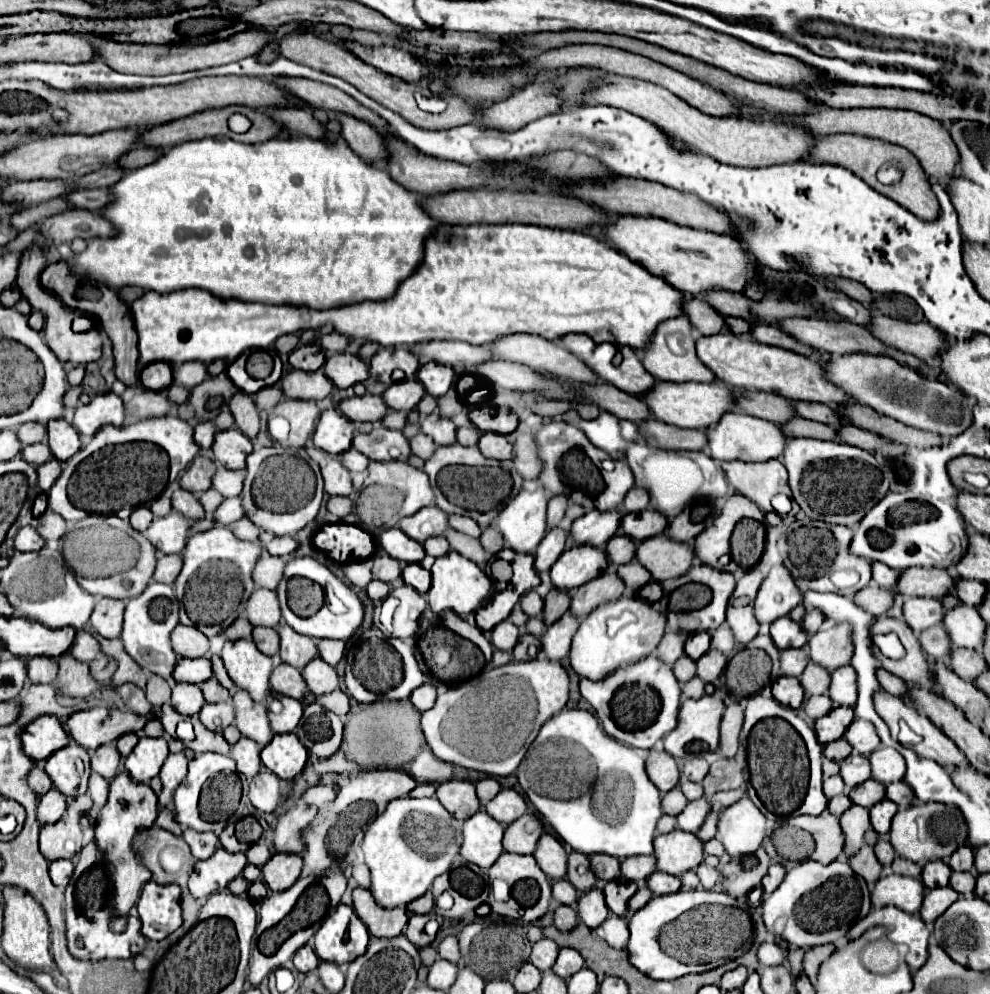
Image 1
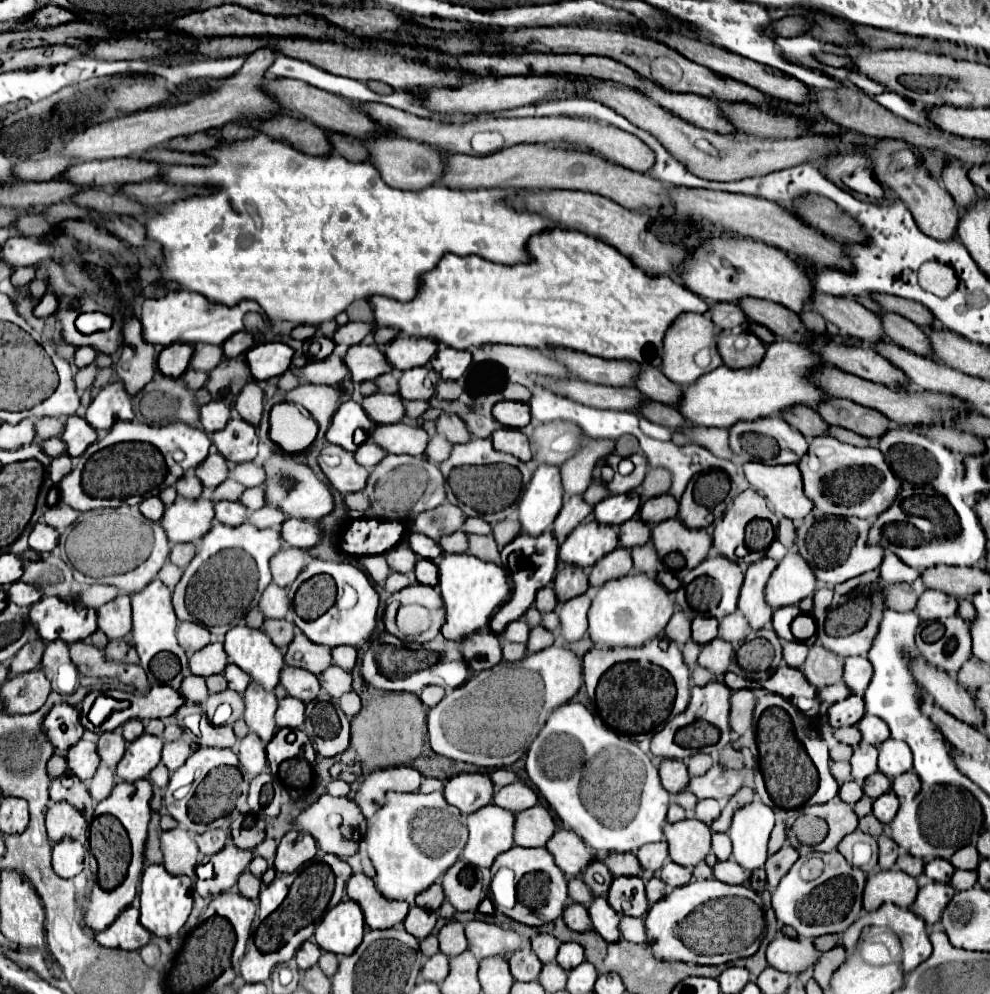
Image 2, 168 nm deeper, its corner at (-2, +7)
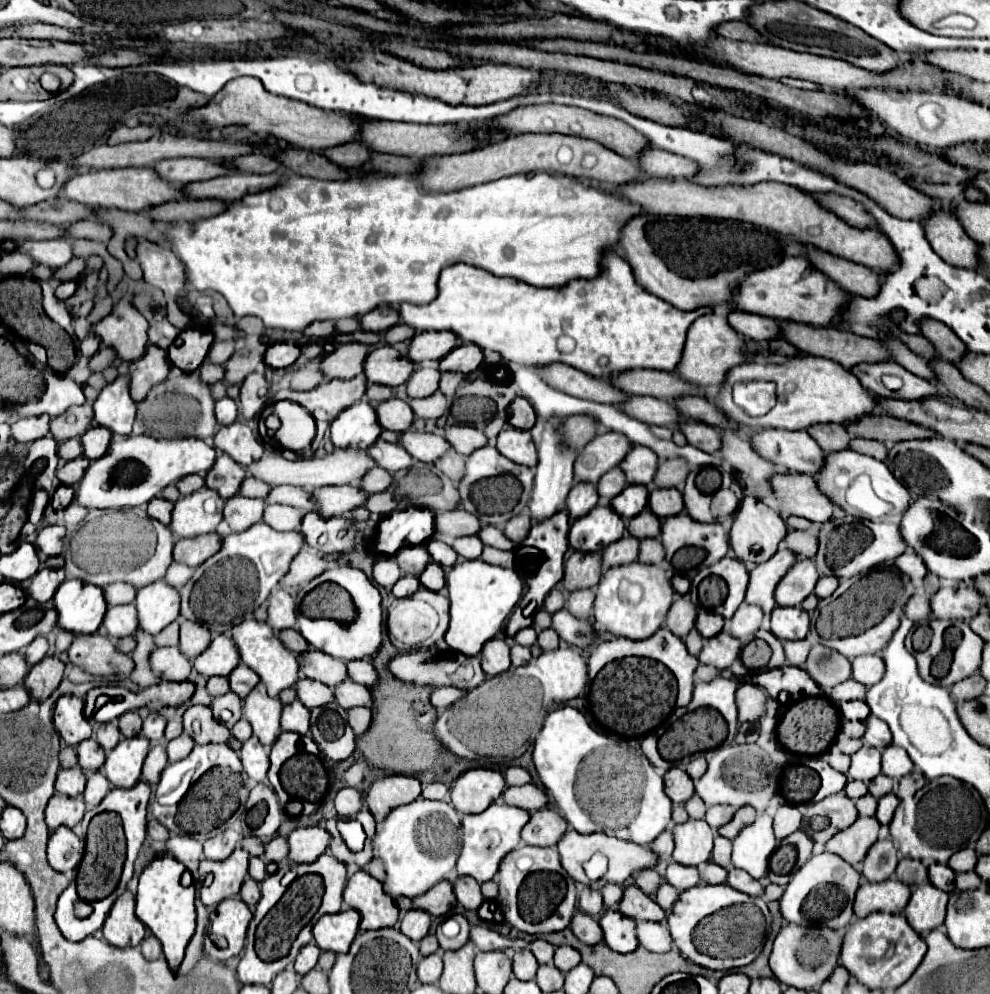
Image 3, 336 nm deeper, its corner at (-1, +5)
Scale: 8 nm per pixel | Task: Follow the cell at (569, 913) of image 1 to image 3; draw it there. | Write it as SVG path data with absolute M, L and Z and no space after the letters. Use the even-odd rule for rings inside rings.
M576 911L576 913L574 913L574 919L572 919L570 929L572 929L574 935L576 935L582 943L586 943L586 945L596 945L596 943L602 941L600 923L598 923L594 917L590 917L590 915L582 913L582 911Z

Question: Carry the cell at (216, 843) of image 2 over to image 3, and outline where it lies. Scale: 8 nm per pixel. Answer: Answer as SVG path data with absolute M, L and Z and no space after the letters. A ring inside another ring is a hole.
M226 829L224 833L212 837L212 839L208 839L204 843L204 855L208 859L214 859L214 861L224 861L224 859L228 859L232 855L238 839L240 839L240 835L236 831Z

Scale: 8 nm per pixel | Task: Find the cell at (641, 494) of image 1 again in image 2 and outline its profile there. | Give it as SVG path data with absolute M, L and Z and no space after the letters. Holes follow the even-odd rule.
M649 469L643 479L643 485L639 485L637 493L641 495L641 501L647 501L651 497L659 497L659 495L667 493L669 485L671 485L671 475L665 469Z

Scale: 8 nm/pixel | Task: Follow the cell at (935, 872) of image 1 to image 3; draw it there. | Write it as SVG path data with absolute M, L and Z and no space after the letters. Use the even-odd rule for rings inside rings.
M932 863L928 867L928 875L930 875L930 881L932 881L934 887L938 887L938 889L942 889L946 893L954 891L954 877L956 877L956 873L948 865Z

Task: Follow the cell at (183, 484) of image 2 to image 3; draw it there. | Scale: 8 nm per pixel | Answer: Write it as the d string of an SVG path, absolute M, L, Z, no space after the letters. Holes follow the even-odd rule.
M186 475L176 481L176 487L178 487L180 495L190 495L204 487L204 477L202 475Z

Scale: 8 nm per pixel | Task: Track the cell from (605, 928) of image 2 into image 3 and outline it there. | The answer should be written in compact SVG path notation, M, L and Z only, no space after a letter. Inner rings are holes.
M604 911L600 919L600 927L604 931L604 941L612 951L632 953L638 947L636 937L636 921L622 915L620 911Z

